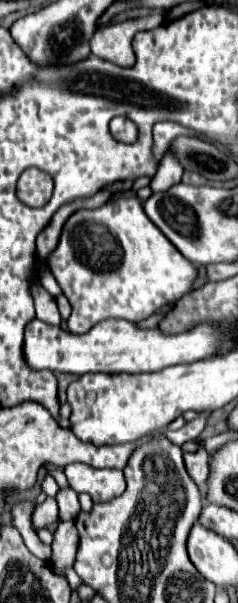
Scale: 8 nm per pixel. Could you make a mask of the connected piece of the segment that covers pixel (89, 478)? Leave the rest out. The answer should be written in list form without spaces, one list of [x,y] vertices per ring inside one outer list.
[[[68,464],[64,474],[70,482],[74,492],[86,492],[92,496],[94,502],[108,502],[120,496],[126,488],[124,472],[122,470],[108,470],[108,468],[92,468],[88,464]]]

